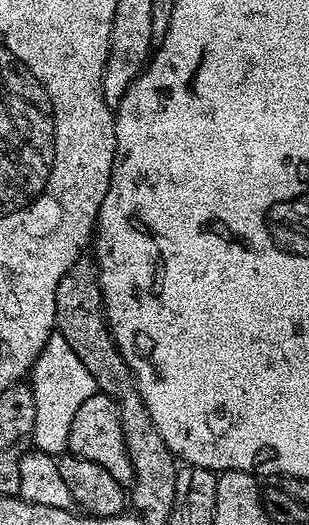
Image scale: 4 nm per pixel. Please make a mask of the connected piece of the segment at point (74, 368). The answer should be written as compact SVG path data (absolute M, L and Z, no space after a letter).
M56 331L51 333L41 355L32 366L29 384L35 405L32 444L38 452L54 457L60 456L67 449L69 427L72 426L72 419L77 409L85 403L86 399L98 392L96 381L81 363L81 359L77 358L65 337Z

